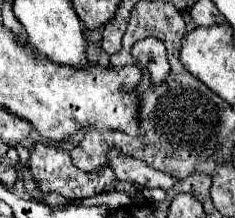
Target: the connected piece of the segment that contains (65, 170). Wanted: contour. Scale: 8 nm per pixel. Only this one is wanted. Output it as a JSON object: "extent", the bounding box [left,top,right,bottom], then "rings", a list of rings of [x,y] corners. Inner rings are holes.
{"extent":[29,142,115,198],"rings":[[[37,142],[31,148],[29,168],[35,174],[35,178],[41,180],[41,188],[61,192],[67,198],[89,198],[89,196],[95,196],[101,192],[109,192],[115,186],[115,174],[109,166],[103,166],[97,172],[83,172],[73,164],[71,154],[67,150],[63,150],[61,146],[47,146],[43,142]]]}

